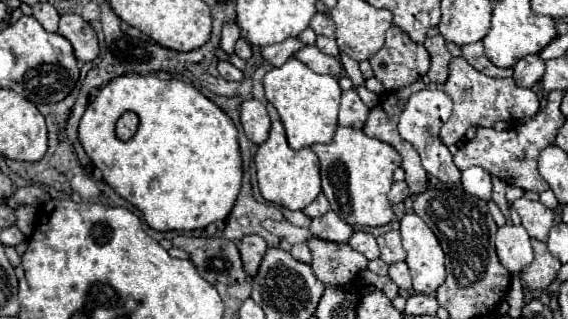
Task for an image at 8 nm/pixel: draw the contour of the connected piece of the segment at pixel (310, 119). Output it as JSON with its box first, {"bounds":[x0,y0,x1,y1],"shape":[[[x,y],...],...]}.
{"bounds":[263,58,341,150],"shape":[[[289,58],[283,66],[273,68],[263,78],[265,96],[277,108],[283,118],[287,132],[287,142],[293,150],[301,150],[313,144],[329,144],[337,130],[337,110],[341,100],[341,88],[337,78],[327,74],[317,74],[309,70],[303,62]]]}

